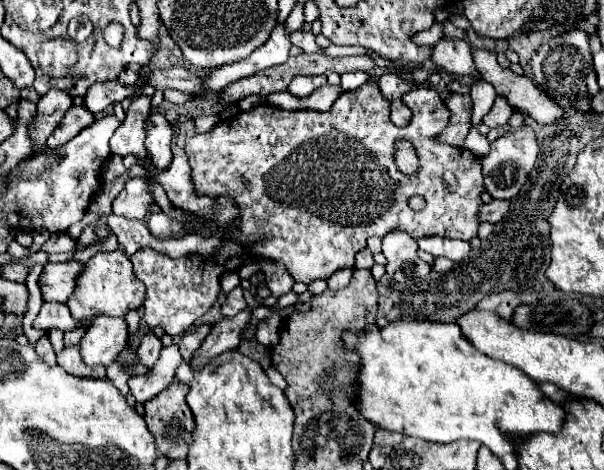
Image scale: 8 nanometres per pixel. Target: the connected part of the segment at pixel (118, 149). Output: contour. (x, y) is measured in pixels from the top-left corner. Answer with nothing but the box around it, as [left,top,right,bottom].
[110,94,152,158]

